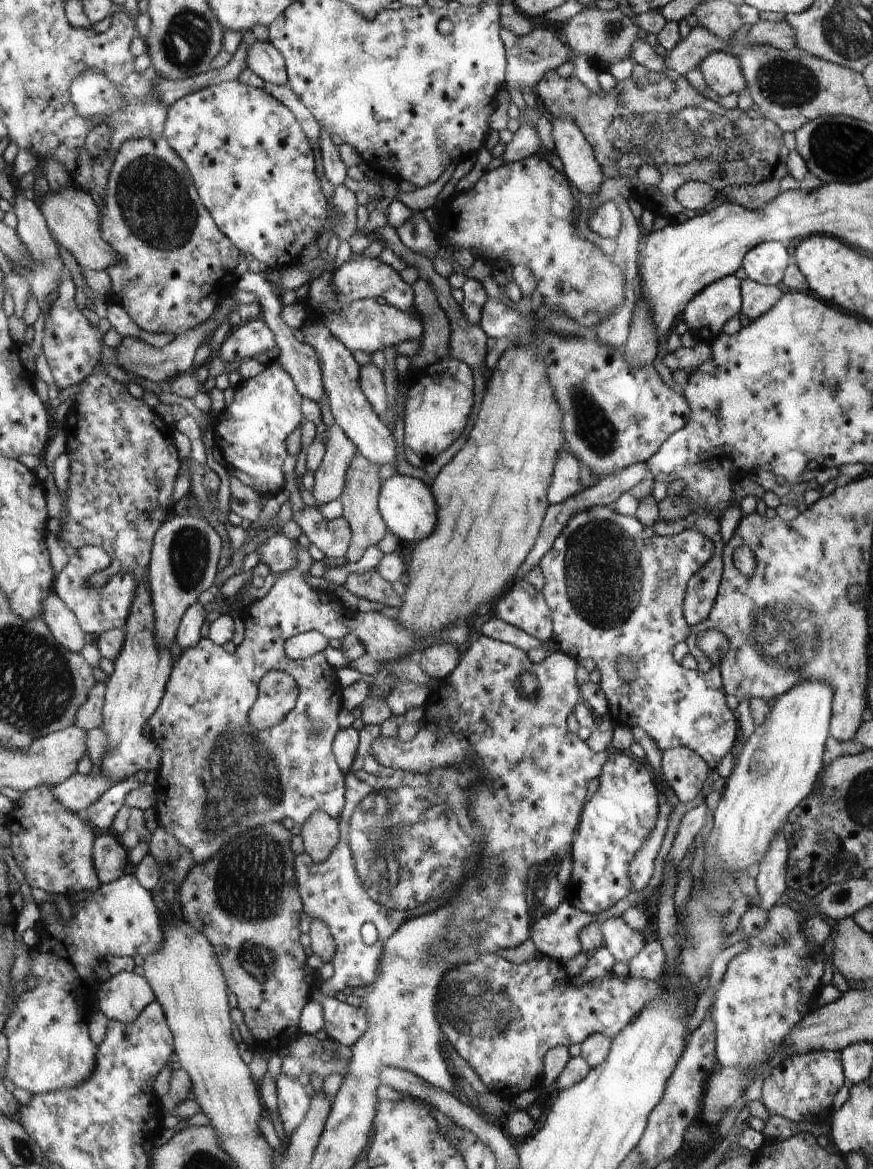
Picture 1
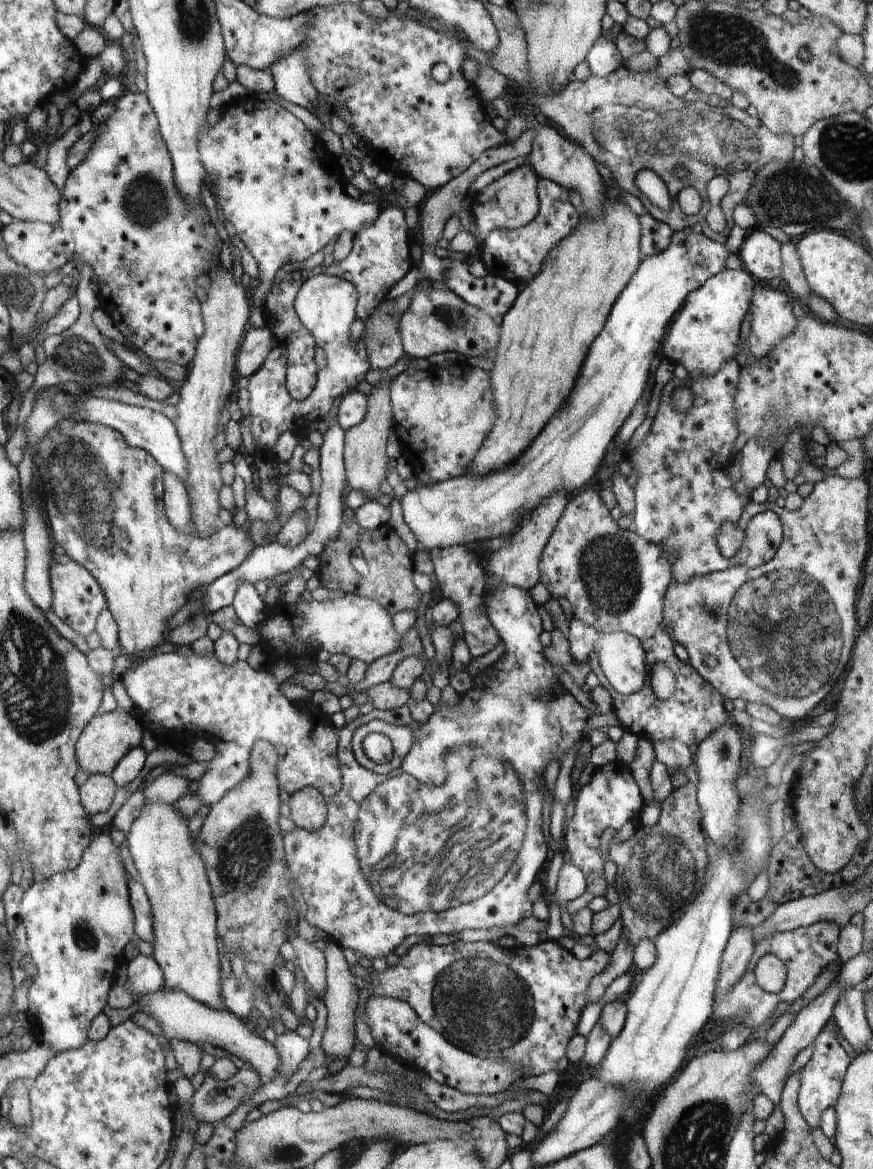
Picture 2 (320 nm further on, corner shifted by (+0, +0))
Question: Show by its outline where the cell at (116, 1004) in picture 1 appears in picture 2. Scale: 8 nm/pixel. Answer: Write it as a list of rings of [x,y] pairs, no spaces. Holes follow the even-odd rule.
[[[139,954],[129,962],[129,984],[134,995],[142,996],[165,986],[165,978],[153,955]]]

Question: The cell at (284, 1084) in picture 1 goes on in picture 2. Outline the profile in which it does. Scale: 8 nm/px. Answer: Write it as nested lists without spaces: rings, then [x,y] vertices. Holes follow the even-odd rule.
[[[284,1031],[280,1035],[276,1035],[275,1045],[283,1059],[281,1076],[293,1073],[308,1056],[311,1051],[308,1041],[296,1031]]]

